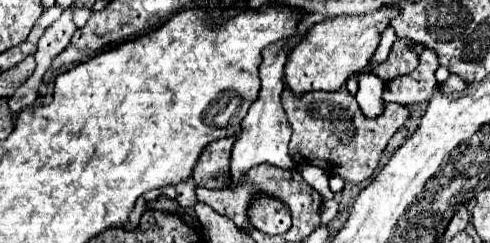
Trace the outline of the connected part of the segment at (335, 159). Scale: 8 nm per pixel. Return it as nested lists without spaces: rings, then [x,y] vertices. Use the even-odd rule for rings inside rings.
[[[345,85],[337,91],[311,91],[303,95],[295,95],[285,87],[281,99],[287,115],[291,115],[291,157],[299,163],[321,165],[327,175],[343,177],[349,183],[361,183],[375,173],[387,141],[411,119],[409,109],[397,103],[385,103],[379,117],[365,117],[355,95]]]

